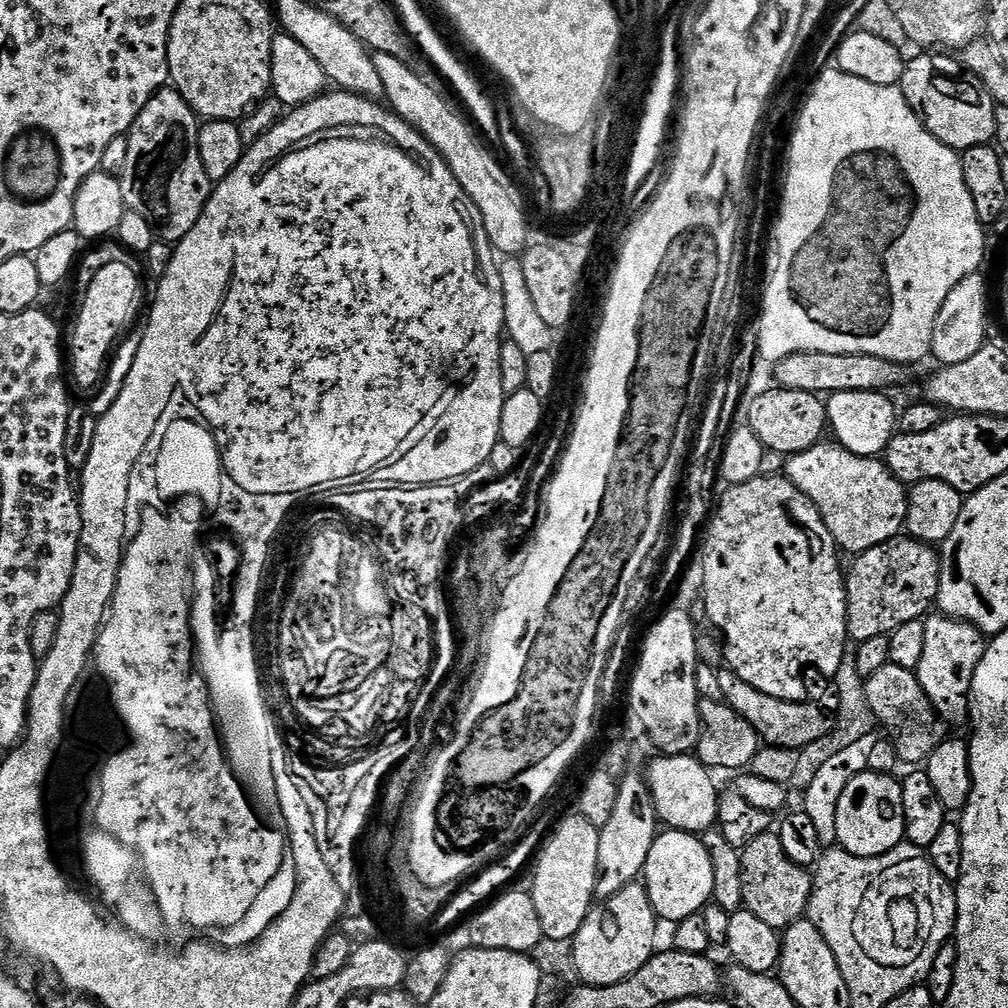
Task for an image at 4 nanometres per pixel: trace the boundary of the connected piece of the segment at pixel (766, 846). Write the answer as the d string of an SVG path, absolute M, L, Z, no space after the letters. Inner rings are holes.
M770 830L759 838L754 838L750 846L740 853L742 862L742 898L744 908L754 918L762 918L766 926L783 930L796 920L805 919L808 900L812 896L813 873L807 868L798 866L798 862L790 862L786 850L782 850L782 842L775 831Z

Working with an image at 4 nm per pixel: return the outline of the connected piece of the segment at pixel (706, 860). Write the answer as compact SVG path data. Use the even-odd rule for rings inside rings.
M661 831L654 846L650 846L642 883L661 921L679 922L703 913L704 905L712 900L714 890L714 866L710 866L710 854L703 839L691 832Z

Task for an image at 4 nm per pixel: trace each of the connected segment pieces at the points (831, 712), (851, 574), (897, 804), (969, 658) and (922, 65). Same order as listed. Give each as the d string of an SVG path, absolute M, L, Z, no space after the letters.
M720 670L717 676L727 704L735 712L742 714L742 718L746 718L750 726L754 726L754 730L765 745L799 750L818 742L826 734L830 734L836 722L837 709L833 705L831 708L828 704L808 704L809 702L798 700L770 698L770 694L762 694L762 690L754 690L750 682L742 682L742 678L738 678L738 674L730 670Z
M906 534L879 543L866 552L859 553L846 574L847 630L849 639L860 643L867 639L891 635L906 622L923 619L936 601L941 576L941 557L933 545L924 544Z
M864 771L853 777L838 801L837 840L841 848L858 858L874 858L905 843L902 783L886 772Z
M932 614L924 620L926 643L922 650L922 662L914 669L922 690L932 702L937 717L948 724L969 723L970 713L974 708L972 683L978 670L978 662L982 662L982 654L986 647L986 637L980 629L966 620L956 620L953 616Z
M913 55L905 63L898 86L903 90L906 102L910 102L914 114L926 126L926 130L934 134L938 142L948 148L955 148L961 154L974 146L991 145L996 138L998 105L990 93L975 79L959 80L956 76L939 72L935 62L928 57L931 55L920 55L924 56Z

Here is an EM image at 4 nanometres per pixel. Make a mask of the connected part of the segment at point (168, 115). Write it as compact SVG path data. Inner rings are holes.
M165 86L155 92L146 102L146 106L138 114L126 135L128 149L126 150L126 166L119 176L122 186L122 198L127 211L142 214L146 222L150 222L153 233L159 239L178 242L194 230L198 218L203 214L206 202L212 196L214 182L206 174L206 166L202 166L202 158L198 154L198 134L200 133L201 117L188 105L186 98L171 86Z

